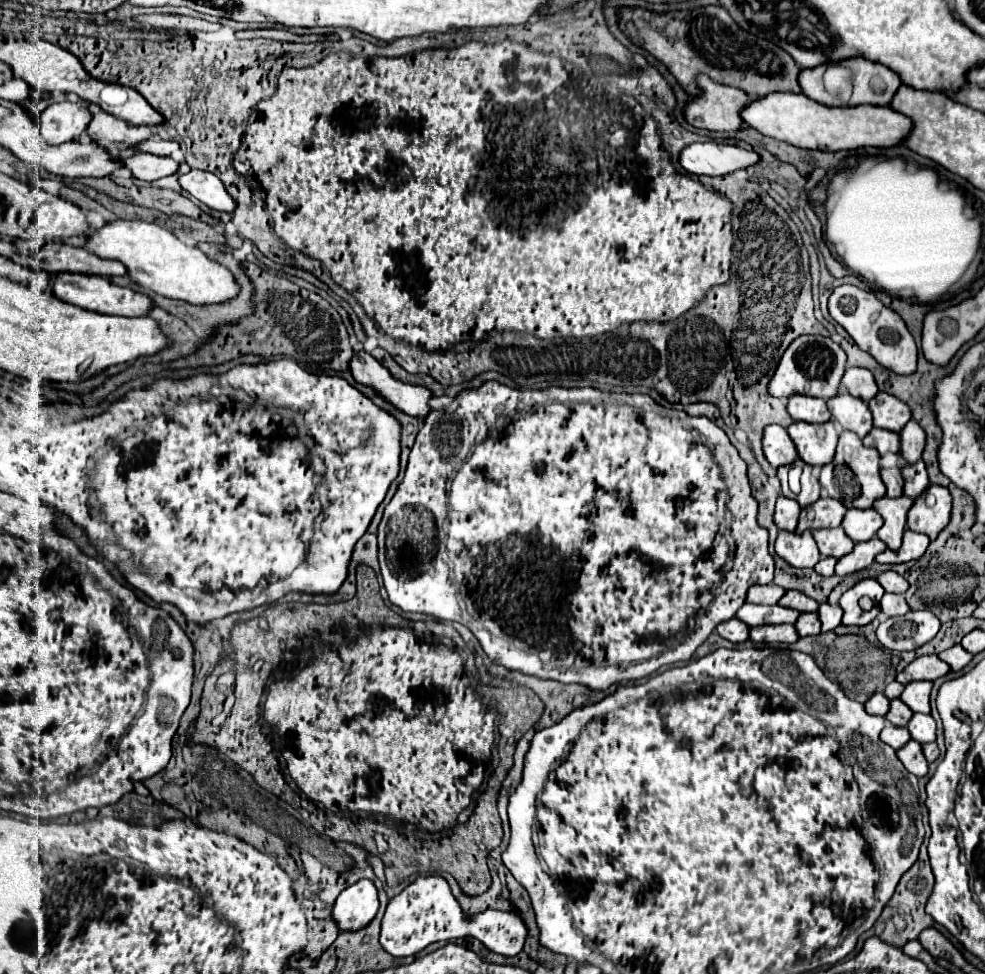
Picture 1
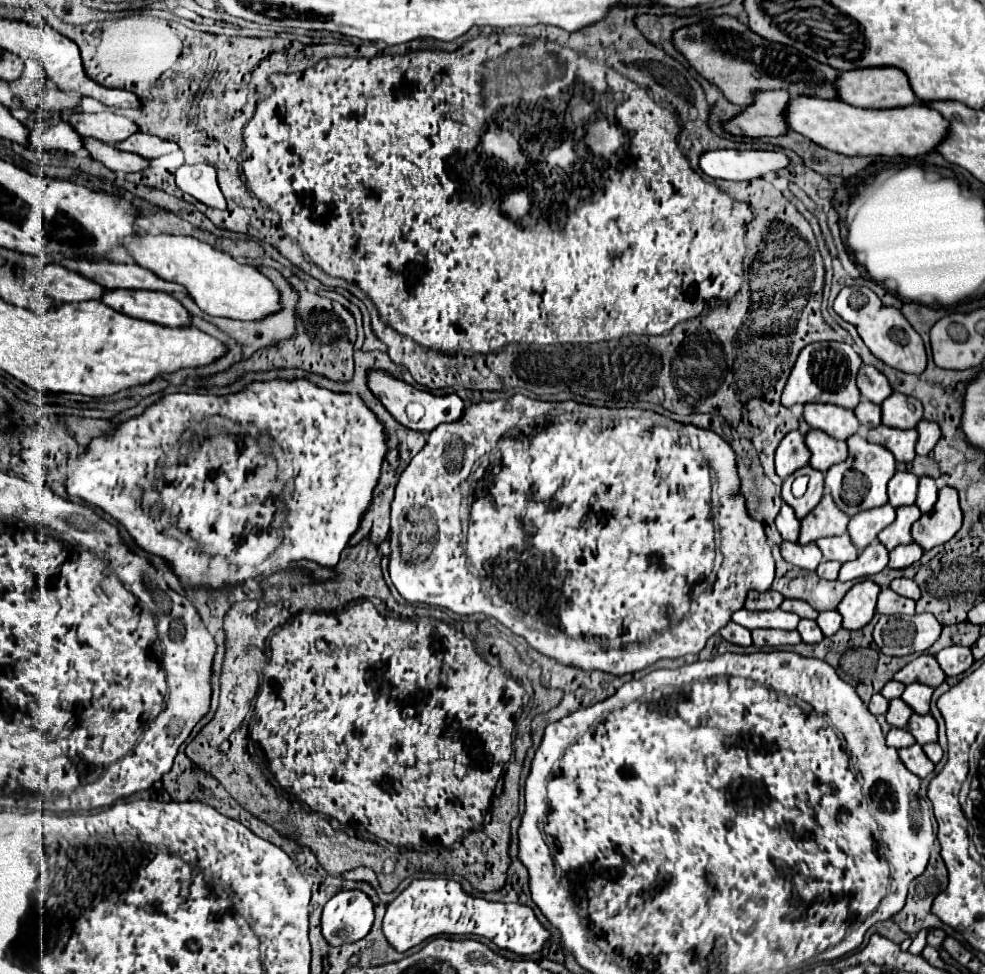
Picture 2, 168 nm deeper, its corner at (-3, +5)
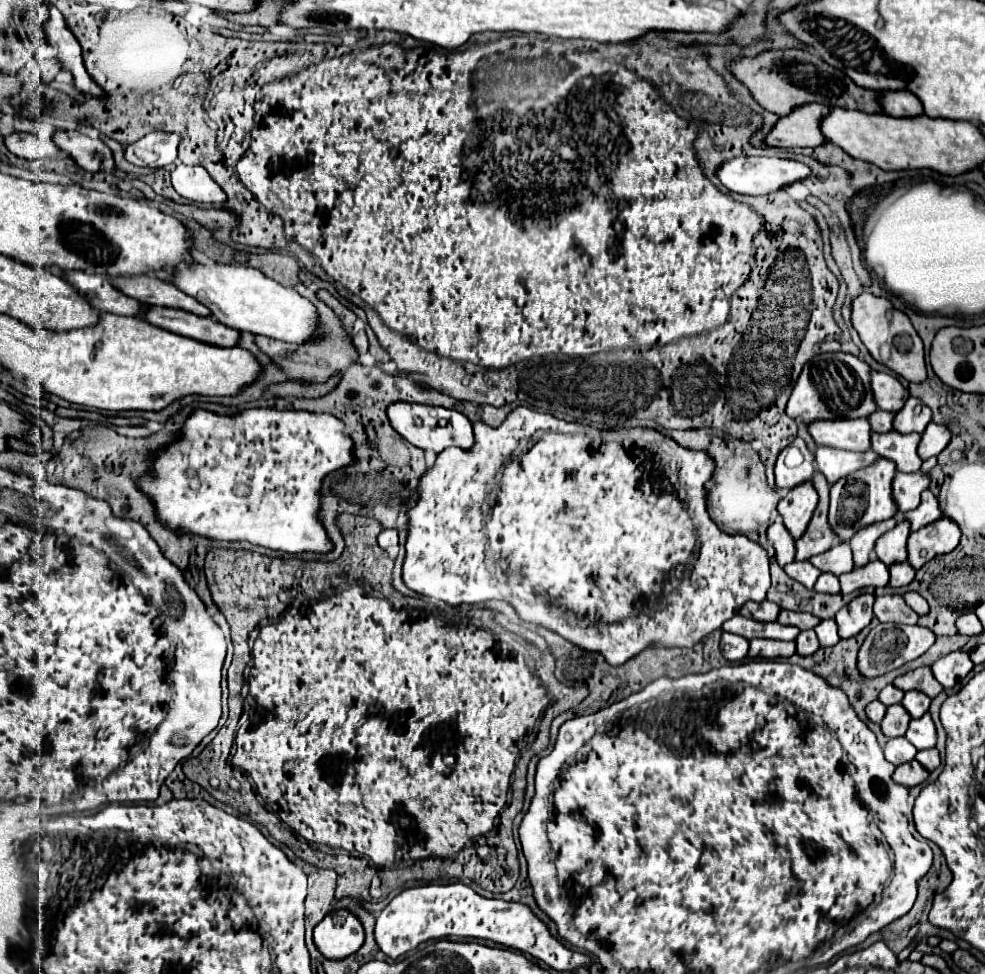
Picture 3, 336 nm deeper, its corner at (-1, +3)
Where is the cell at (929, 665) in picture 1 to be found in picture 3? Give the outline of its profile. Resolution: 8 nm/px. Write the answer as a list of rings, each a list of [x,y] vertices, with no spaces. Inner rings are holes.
[[[919,667],[919,669],[913,669],[901,677],[897,677],[893,681],[895,687],[899,687],[901,691],[911,691],[911,689],[917,689],[917,691],[923,691],[925,695],[929,695],[931,699],[937,697],[943,687],[939,681],[933,679],[933,673],[931,673],[931,667]]]

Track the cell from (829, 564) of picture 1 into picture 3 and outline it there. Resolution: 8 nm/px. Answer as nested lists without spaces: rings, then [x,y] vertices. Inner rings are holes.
[[[821,573],[817,583],[815,583],[815,591],[821,593],[839,593],[839,579],[831,573]]]

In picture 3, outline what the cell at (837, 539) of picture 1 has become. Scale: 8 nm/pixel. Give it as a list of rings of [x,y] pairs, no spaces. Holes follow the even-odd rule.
[[[837,541],[829,551],[823,551],[815,557],[811,557],[811,563],[819,569],[819,571],[827,571],[827,573],[835,573],[835,575],[843,575],[853,571],[853,553],[847,541]]]

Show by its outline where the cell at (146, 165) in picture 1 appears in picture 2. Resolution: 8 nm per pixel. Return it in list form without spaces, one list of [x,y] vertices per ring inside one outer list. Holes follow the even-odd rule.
[[[91,137],[83,139],[83,147],[89,151],[91,159],[103,163],[107,169],[115,173],[133,173],[133,171],[141,171],[147,167],[147,161],[143,157],[119,151],[107,143],[93,141]]]

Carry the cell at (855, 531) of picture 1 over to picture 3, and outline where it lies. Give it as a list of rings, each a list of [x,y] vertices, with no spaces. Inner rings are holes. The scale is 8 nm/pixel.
[[[891,517],[887,521],[877,521],[877,523],[871,523],[867,527],[861,527],[851,539],[849,539],[849,545],[853,549],[853,561],[855,561],[855,567],[863,567],[871,555],[873,555],[873,547],[875,547],[875,541],[887,533],[889,529],[893,529],[897,525],[897,519]]]

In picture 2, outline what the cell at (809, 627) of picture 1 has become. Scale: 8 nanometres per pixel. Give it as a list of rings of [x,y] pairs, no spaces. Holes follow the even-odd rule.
[[[801,619],[797,631],[801,633],[801,639],[805,643],[809,643],[809,645],[815,645],[815,643],[819,643],[823,639],[823,633],[821,633],[819,625],[815,621],[811,621],[811,619]]]

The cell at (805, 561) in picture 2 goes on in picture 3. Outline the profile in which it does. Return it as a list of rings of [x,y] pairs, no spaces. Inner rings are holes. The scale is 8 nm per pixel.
[[[793,561],[793,563],[789,563],[789,565],[783,567],[783,569],[785,569],[785,573],[787,573],[791,579],[803,583],[805,587],[813,587],[815,581],[817,581],[817,577],[821,575],[821,571],[817,571],[809,561]]]

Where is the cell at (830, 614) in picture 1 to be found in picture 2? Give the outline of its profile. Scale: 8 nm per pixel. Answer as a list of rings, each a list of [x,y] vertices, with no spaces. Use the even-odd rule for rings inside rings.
[[[837,611],[819,613],[817,625],[821,627],[821,631],[823,631],[825,637],[831,637],[831,635],[835,635],[835,633],[841,629],[841,615],[839,615]]]

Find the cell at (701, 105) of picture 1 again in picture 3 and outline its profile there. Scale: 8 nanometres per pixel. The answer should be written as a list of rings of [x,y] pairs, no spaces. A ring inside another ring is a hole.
[[[821,103],[793,107],[789,115],[773,125],[765,143],[771,147],[815,147],[825,143],[819,135],[819,115],[823,115],[823,109]]]

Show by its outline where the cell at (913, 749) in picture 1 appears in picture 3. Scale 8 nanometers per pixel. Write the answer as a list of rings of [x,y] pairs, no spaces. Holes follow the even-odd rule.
[[[915,759],[909,761],[909,763],[899,765],[899,767],[895,769],[895,773],[893,773],[893,779],[895,779],[897,783],[903,783],[905,787],[915,787],[915,785],[923,783],[927,777],[929,777],[929,771],[923,769],[923,767],[919,765],[919,761],[915,761]]]

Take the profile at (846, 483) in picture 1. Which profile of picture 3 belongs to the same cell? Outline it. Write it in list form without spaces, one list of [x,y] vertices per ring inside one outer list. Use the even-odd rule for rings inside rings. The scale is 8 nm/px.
[[[879,457],[871,467],[863,467],[859,471],[849,473],[831,485],[831,507],[829,507],[829,523],[835,527],[835,533],[849,541],[851,535],[869,523],[883,521],[895,515],[895,503],[891,503],[891,481],[895,477],[895,463],[891,459]]]

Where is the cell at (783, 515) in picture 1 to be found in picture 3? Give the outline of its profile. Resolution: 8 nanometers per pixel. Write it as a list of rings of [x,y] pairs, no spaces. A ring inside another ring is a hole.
[[[775,521],[773,525],[769,525],[767,537],[775,547],[775,557],[781,567],[795,561],[795,539],[791,537],[791,533],[787,531],[787,527],[781,521]]]

